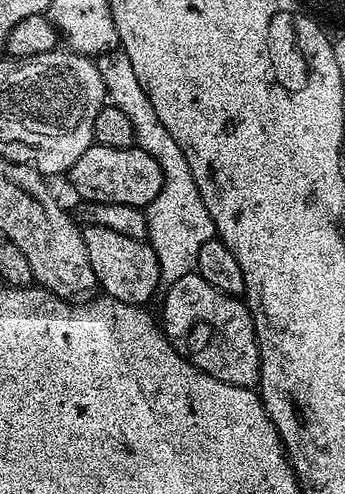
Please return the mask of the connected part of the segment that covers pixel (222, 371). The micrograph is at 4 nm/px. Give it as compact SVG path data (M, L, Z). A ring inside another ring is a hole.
M194 272L190 275L182 275L182 279L178 279L172 285L167 286L168 294L164 297L164 321L162 317L162 328L164 334L168 336L168 341L178 350L183 357L194 367L198 367L206 375L210 375L214 379L222 379L222 383L230 383L238 387L246 387L247 389L259 386L260 383L260 348L256 342L256 332L254 331L254 323L252 322L252 312L248 309L247 304L240 297L231 297L222 291L218 291L218 287L210 287L210 283L206 283L206 279L202 279L199 273Z

